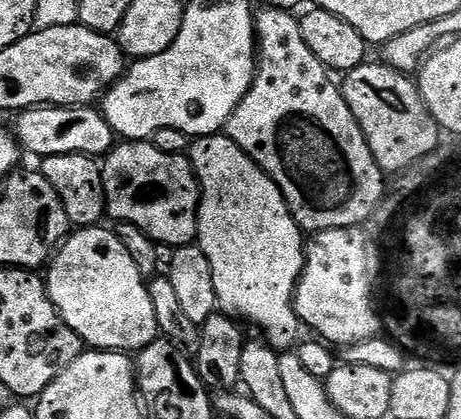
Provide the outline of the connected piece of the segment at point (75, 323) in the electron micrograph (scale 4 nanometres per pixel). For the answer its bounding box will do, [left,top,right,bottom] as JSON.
[45,226,159,352]

